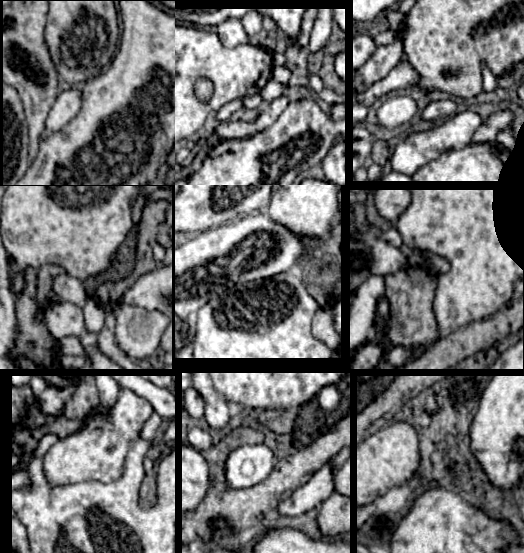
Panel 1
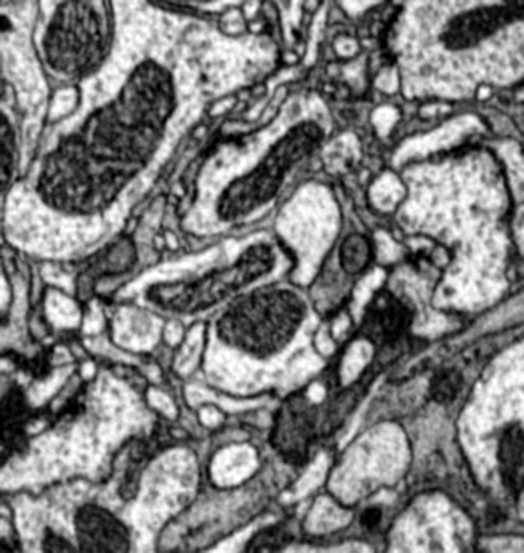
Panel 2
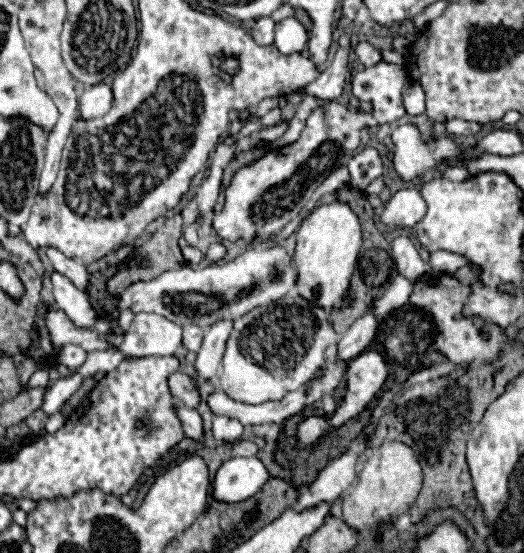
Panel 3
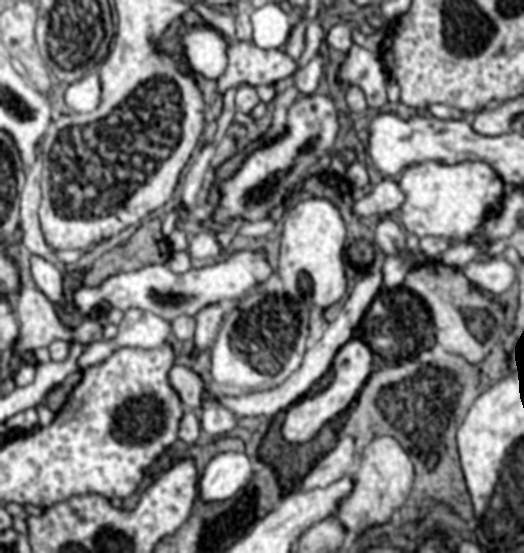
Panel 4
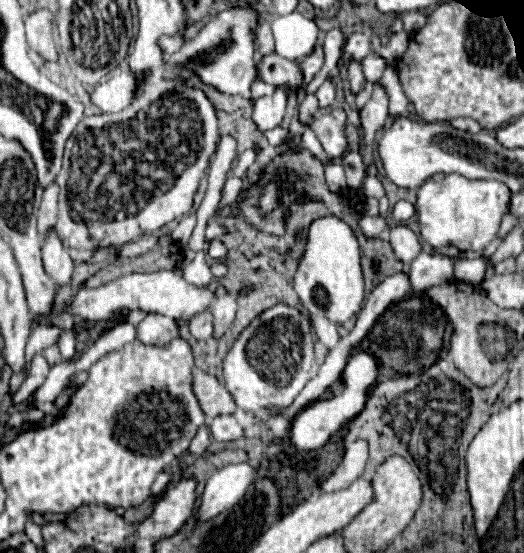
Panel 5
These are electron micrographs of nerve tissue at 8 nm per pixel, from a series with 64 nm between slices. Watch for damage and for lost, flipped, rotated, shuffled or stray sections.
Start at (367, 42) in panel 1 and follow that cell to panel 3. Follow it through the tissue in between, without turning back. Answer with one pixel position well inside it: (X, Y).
(370, 57)

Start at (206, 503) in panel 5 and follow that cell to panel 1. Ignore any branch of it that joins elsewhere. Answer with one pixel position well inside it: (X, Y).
(249, 465)

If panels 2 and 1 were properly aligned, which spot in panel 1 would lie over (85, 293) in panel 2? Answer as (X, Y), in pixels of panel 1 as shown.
(86, 294)

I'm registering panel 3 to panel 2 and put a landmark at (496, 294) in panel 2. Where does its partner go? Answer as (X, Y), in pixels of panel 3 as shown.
(514, 315)

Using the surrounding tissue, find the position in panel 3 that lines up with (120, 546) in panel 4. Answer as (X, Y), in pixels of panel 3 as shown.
(125, 550)

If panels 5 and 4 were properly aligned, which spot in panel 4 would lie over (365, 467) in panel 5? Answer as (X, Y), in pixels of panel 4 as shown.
(357, 456)

